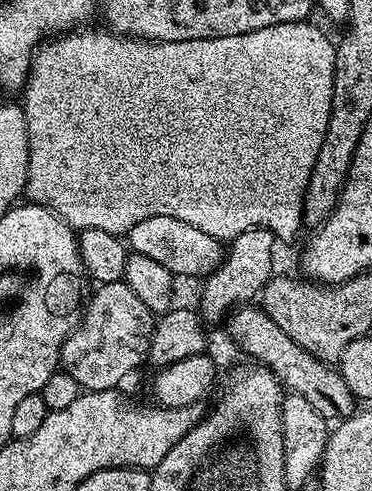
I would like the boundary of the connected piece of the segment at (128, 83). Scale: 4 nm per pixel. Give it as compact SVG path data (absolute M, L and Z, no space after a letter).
M309 20L276 23L272 27L260 27L260 31L248 31L244 35L191 41L140 41L136 37L123 37L106 27L82 27L47 40L38 46L24 86L28 127L25 196L33 204L51 209L75 231L95 229L122 237L129 234L130 228L140 223L140 219L168 215L171 219L188 223L188 227L197 227L199 231L204 231L204 235L212 235L223 243L234 241L236 235L244 235L244 231L253 229L272 231L279 242L292 240L298 233L298 225L303 224L304 191L310 182L316 155L320 155L320 143L324 143L324 131L328 127L332 103L335 42L332 37L330 41L324 30L310 24Z

